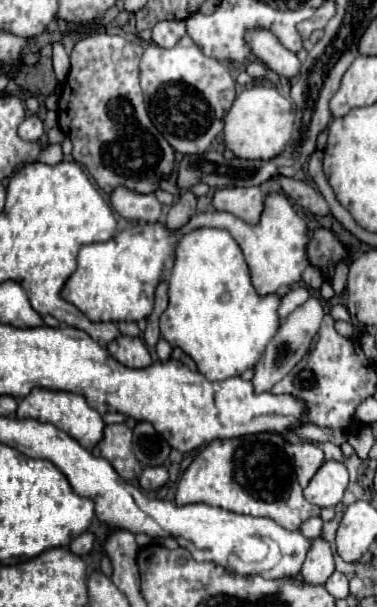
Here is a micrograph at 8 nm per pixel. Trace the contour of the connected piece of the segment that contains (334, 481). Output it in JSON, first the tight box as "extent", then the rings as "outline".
{"extent":[304,462,348,506],"outline":[[[324,462],[304,490],[304,498],[316,506],[336,506],[348,486],[348,470],[342,462]]]}

